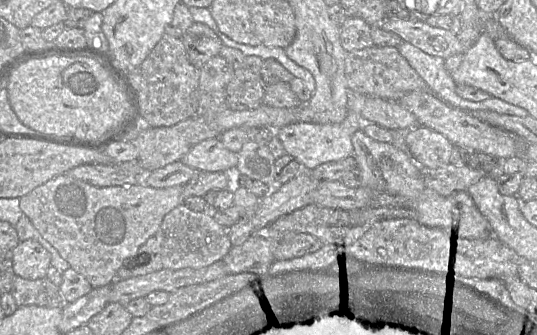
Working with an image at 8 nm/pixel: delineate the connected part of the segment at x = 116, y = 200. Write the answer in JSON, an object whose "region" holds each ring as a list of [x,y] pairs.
{"region":[[[62,174],[19,198],[19,206],[41,236],[95,289],[112,284],[117,279],[117,271],[123,262],[134,256],[139,248],[157,233],[167,213],[183,203],[183,188],[184,185],[154,188],[144,181],[133,185],[95,187]]]}

